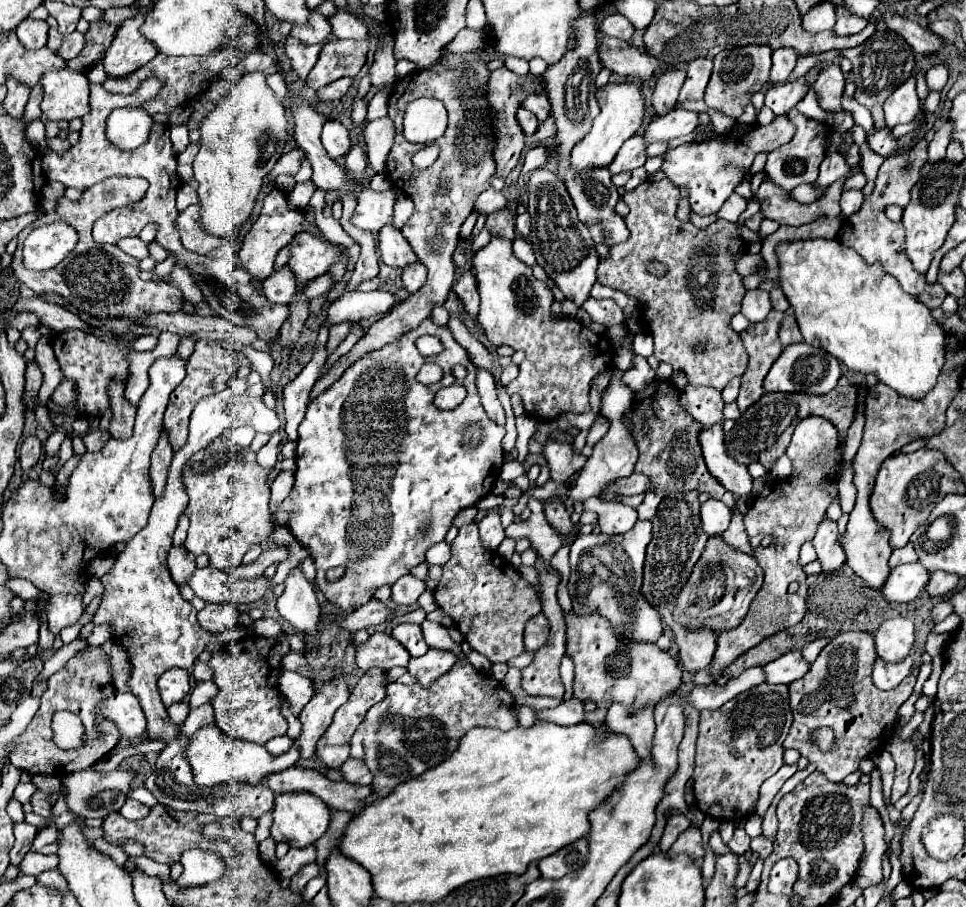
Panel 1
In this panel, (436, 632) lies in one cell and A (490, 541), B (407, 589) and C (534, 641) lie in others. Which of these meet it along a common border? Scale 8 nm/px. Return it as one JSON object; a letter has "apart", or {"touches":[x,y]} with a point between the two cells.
{"A":"apart","B":"apart","C":"apart"}

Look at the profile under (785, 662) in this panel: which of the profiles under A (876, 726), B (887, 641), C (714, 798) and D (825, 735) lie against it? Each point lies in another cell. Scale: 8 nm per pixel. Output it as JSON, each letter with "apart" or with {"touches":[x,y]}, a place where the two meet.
{"A":{"touches":[802,675]},"B":"apart","C":{"touches":[777,683]},"D":"apart"}

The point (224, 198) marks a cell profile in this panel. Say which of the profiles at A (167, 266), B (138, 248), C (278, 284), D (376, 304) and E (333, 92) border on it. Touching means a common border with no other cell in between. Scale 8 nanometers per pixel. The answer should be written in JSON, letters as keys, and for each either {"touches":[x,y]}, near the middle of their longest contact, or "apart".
{"A":"apart","B":"apart","C":"apart","D":"apart","E":"apart"}

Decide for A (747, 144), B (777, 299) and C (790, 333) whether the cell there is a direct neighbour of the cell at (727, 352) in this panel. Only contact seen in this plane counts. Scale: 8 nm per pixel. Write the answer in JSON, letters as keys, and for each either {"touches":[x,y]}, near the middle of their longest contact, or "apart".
{"A":{"touches":[672,183]},"B":"apart","C":"apart"}

